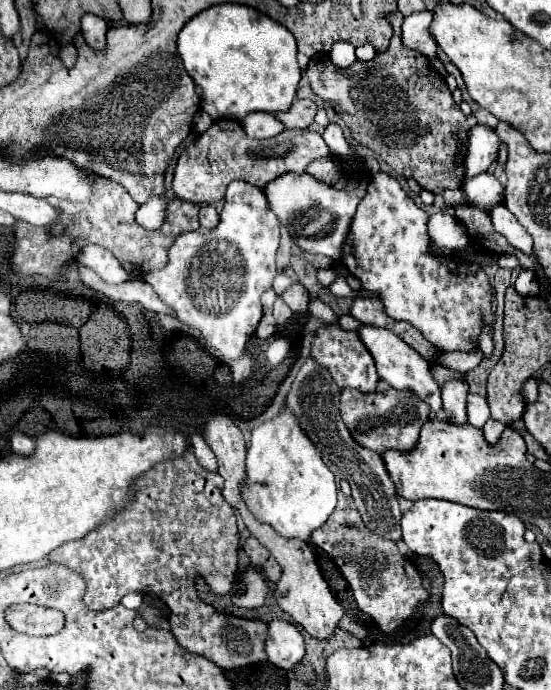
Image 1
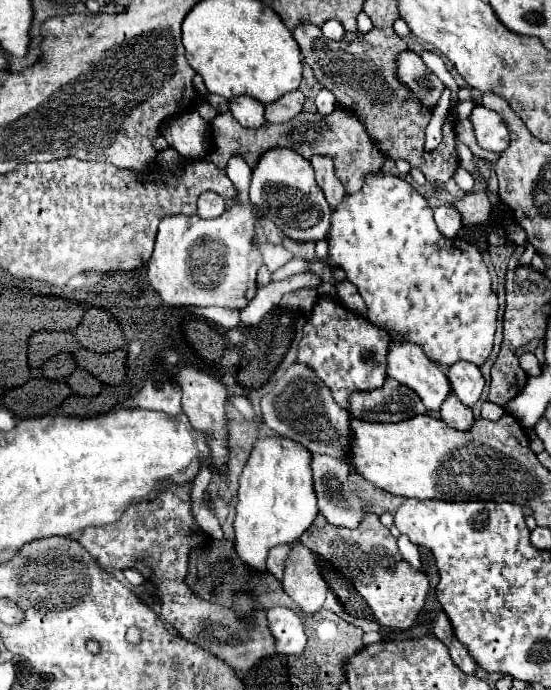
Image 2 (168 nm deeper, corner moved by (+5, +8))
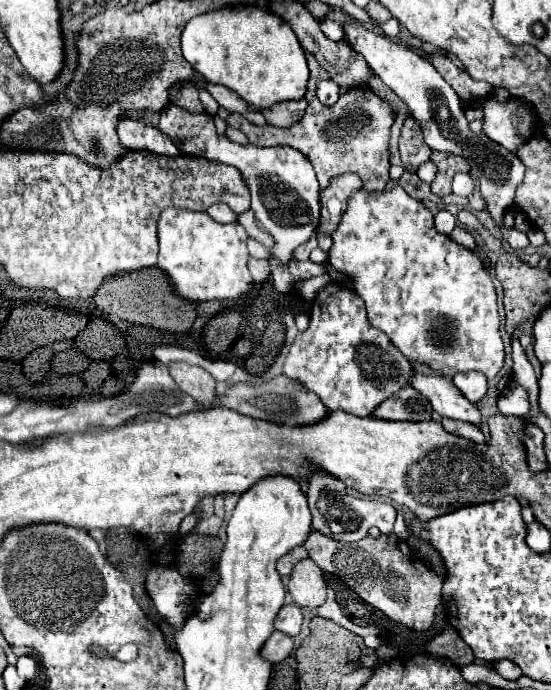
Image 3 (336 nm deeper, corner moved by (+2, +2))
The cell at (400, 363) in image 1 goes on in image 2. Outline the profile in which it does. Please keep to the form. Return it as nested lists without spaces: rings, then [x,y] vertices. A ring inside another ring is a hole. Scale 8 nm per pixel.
[[[389,342],[387,376],[415,390],[429,410],[439,410],[451,390],[447,376],[413,342]]]

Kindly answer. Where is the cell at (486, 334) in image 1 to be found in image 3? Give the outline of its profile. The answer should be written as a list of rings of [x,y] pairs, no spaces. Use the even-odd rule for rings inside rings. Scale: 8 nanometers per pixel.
[[[464,372],[464,374],[456,374],[454,376],[454,386],[470,400],[470,402],[478,402],[486,390],[488,390],[488,382],[486,376],[482,372]]]

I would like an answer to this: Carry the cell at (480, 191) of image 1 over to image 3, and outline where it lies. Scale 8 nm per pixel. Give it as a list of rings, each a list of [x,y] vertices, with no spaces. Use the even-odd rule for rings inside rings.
[[[456,174],[454,176],[454,194],[470,196],[474,190],[474,178],[470,174]]]

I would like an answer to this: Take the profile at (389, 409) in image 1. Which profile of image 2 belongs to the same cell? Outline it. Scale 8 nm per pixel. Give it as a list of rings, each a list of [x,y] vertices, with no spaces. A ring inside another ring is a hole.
[[[387,378],[377,390],[353,392],[349,396],[349,414],[355,420],[401,422],[425,412],[421,398],[393,378]]]

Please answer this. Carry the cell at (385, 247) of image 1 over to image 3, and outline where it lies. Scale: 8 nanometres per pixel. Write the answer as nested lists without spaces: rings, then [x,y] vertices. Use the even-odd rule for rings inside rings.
[[[400,186],[392,188],[392,190],[382,190],[382,192],[366,192],[366,190],[358,190],[350,200],[348,200],[348,210],[344,212],[338,228],[334,230],[332,234],[332,248],[330,248],[330,264],[348,274],[352,278],[352,284],[354,284],[354,290],[362,296],[362,300],[366,302],[366,310],[368,310],[368,320],[374,324],[374,328],[382,330],[390,340],[392,344],[410,360],[410,362],[418,362],[418,364],[424,364],[428,366],[430,370],[438,372],[438,374],[444,374],[444,376],[454,376],[458,372],[470,372],[470,370],[478,370],[482,372],[488,382],[496,378],[496,374],[502,370],[504,366],[504,342],[502,342],[502,336],[500,336],[500,318],[498,318],[498,308],[496,308],[496,290],[494,290],[494,284],[492,284],[492,278],[490,274],[486,272],[482,260],[468,248],[456,244],[454,240],[450,240],[448,236],[440,234],[436,228],[434,228],[434,216],[432,212],[416,198],[408,196]]]

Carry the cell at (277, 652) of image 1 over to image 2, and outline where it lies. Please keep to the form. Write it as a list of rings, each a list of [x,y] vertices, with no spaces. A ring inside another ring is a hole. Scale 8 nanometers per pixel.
[[[269,608],[267,610],[269,630],[275,638],[277,654],[301,654],[305,648],[305,632],[299,616],[289,608]]]

